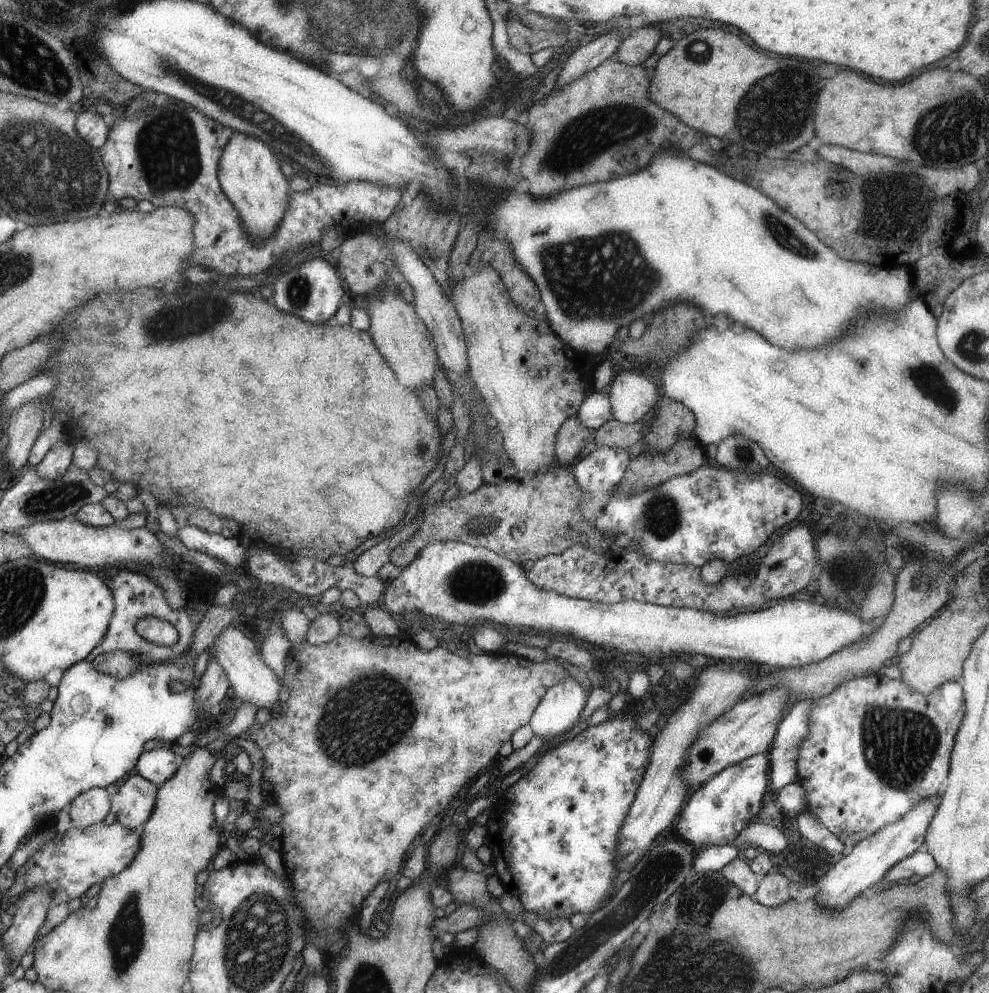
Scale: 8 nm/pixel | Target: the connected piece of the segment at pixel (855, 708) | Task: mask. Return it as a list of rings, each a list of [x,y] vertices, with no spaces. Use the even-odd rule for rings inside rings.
[[[865,675],[850,678],[848,681],[842,682],[834,691],[831,691],[824,697],[813,699],[812,709],[809,713],[807,734],[802,740],[798,750],[798,757],[795,759],[795,781],[797,781],[805,789],[806,794],[806,810],[812,816],[818,818],[819,822],[832,832],[837,838],[841,838],[841,842],[845,850],[849,851],[853,845],[857,845],[863,838],[867,838],[870,834],[877,833],[883,825],[898,821],[912,806],[915,806],[920,800],[927,797],[939,797],[939,788],[943,778],[948,778],[947,770],[949,766],[949,750],[954,748],[953,736],[957,736],[959,722],[965,714],[965,702],[959,690],[959,684],[951,684],[947,681],[933,690],[929,694],[921,694],[917,691],[908,689],[906,683],[901,679],[888,679],[886,676]]]

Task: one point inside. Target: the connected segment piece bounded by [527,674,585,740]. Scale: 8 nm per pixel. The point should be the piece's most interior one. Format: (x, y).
(556, 713)

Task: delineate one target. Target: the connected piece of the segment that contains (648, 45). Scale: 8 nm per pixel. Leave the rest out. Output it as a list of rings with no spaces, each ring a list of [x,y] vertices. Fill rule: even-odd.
[[[644,25],[640,29],[628,32],[628,36],[616,48],[616,58],[620,63],[641,65],[654,53],[656,42],[663,35],[657,26]]]

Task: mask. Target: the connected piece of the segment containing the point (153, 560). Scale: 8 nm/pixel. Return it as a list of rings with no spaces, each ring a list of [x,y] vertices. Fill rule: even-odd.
[[[77,518],[59,519],[56,521],[41,521],[32,524],[29,527],[21,528],[19,535],[23,541],[28,545],[34,556],[49,562],[61,562],[61,564],[77,564],[83,569],[102,570],[106,567],[116,566],[119,562],[148,562],[153,565],[168,567],[173,570],[163,560],[165,555],[165,548],[162,545],[162,536],[148,531],[145,527],[134,528],[132,530],[125,530],[117,528],[115,525],[108,527],[94,527]]]

